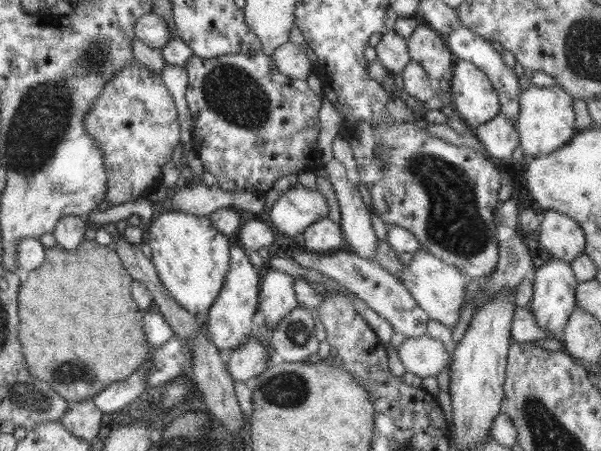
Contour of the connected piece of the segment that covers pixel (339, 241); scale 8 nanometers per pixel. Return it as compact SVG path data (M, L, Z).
M329 216L313 222L303 234L309 251L333 253L346 245L341 226Z

